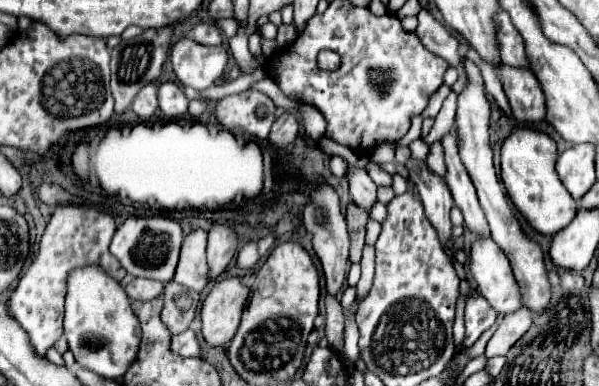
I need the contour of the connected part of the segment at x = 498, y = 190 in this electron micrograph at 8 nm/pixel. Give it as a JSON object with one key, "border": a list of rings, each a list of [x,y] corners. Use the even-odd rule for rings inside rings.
{"border":[[[466,61],[464,73],[468,75],[468,87],[458,95],[458,111],[456,111],[456,125],[458,125],[458,129],[462,129],[462,161],[466,161],[466,169],[470,173],[472,181],[474,181],[478,201],[484,209],[484,215],[486,215],[490,231],[492,231],[492,239],[504,249],[504,253],[506,253],[506,257],[512,265],[516,283],[520,287],[522,305],[528,307],[534,313],[544,313],[548,309],[550,297],[552,297],[552,285],[548,281],[544,255],[542,255],[540,245],[524,233],[520,221],[516,219],[516,215],[510,207],[506,189],[496,175],[496,169],[494,169],[494,163],[492,163],[492,149],[488,145],[490,103],[488,103],[486,93],[484,93],[482,75],[472,61]]]}

